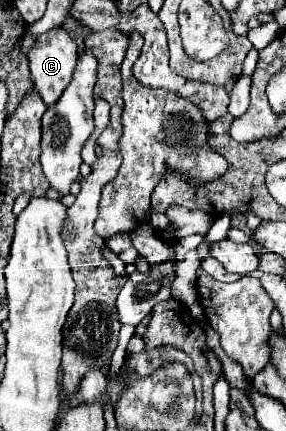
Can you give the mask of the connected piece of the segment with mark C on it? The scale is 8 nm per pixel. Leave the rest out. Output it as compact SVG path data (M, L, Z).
M54 27L36 39L34 47L28 53L28 65L30 65L30 77L36 85L36 89L40 91L46 107L52 107L60 99L64 89L70 85L72 75L76 71L78 57L80 57L80 53L78 53L76 41L62 27Z

